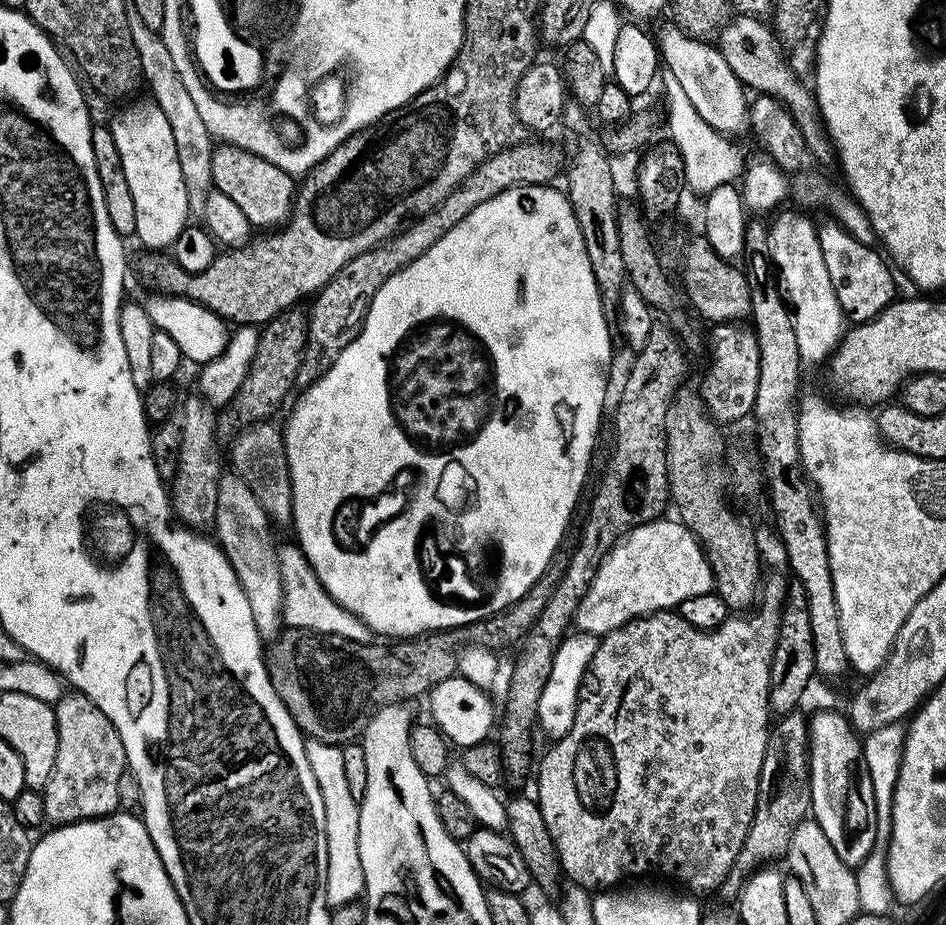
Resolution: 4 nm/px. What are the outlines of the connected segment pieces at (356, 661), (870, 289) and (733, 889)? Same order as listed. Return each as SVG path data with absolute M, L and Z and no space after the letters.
M288 630L277 637L274 646L267 649L268 677L278 698L305 737L321 740L323 744L343 746L363 737L364 727L374 715L375 709L384 708L388 704L412 702L415 696L423 697L431 692L438 682L448 676L457 675L455 654L442 641L436 640L440 638L428 639L420 642L425 644L418 645L409 654L408 660L403 660L402 657L395 656L390 649L374 645L374 642L359 644L341 636L322 636L315 632Z
M832 218L826 220L824 225L821 223L817 227L816 237L822 246L822 262L826 262L830 286L845 317L852 324L867 324L897 299L898 293L894 278L891 277L889 261L883 255L880 257L875 247L862 246L862 243L856 241L836 220Z
M797 710L779 717L771 725L768 745L766 746L766 758L762 758L762 774L758 782L758 806L754 814L754 822L748 831L746 842L730 870L730 874L724 879L722 892L732 898L739 897L740 889L744 887L744 881L757 871L767 860L776 860L787 857L788 847L792 831L800 825L800 821L809 815L812 807L812 791L810 790L810 772L808 770L808 722L809 717L803 716L803 711Z

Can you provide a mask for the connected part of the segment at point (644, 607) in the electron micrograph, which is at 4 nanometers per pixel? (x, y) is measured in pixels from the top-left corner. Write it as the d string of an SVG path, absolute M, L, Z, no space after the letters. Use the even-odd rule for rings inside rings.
M657 518L651 520L649 524L640 524L608 551L576 611L574 624L579 631L599 638L608 632L618 630L635 617L676 610L686 598L694 598L698 594L713 591L714 573L700 541L685 524L680 523L679 519L668 519Z

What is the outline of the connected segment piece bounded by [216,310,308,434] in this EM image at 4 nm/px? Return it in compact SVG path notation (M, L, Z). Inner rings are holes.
M300 310L281 312L275 320L268 321L259 329L260 341L254 354L254 362L242 382L238 386L238 394L231 404L219 413L217 433L239 433L250 424L267 421L268 416L288 396L288 391L296 384L296 375L302 366L304 347L308 341L308 318Z

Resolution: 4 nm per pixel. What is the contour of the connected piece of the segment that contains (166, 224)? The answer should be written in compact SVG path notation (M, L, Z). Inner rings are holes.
M151 98L135 100L128 102L133 104L125 103L125 108L110 121L112 137L114 146L118 146L118 158L122 158L122 174L126 174L126 186L130 186L130 194L134 198L135 239L141 240L148 250L168 250L175 245L176 239L184 233L189 223L186 182L182 178L182 166L178 166L178 150L174 150L174 134L170 131L170 122L166 122L166 114L162 114L156 101Z

